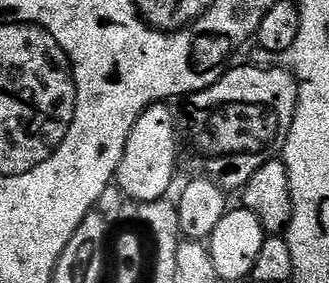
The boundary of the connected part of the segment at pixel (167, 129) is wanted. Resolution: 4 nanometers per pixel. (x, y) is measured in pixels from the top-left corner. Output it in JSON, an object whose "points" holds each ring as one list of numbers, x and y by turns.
{"points":[[169,105,149,106,136,120,126,141,126,151,118,165,116,185,131,203,155,202,171,192,174,169,178,166,178,134,174,131,174,114]]}

